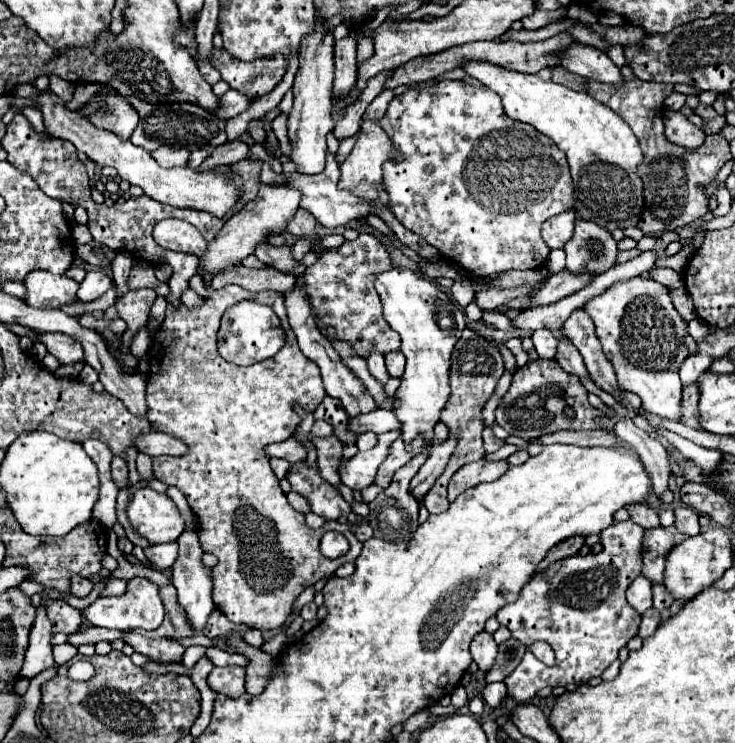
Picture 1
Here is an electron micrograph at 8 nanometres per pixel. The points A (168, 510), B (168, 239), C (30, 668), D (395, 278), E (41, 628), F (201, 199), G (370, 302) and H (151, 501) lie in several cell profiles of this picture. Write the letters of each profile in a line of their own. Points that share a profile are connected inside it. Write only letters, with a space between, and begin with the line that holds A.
A H
B
C E
D
F
G

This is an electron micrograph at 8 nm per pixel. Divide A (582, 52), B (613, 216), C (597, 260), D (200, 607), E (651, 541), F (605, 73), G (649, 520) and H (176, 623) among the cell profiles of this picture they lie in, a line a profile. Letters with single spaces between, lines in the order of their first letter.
A F
B
C
D
E
G
H

